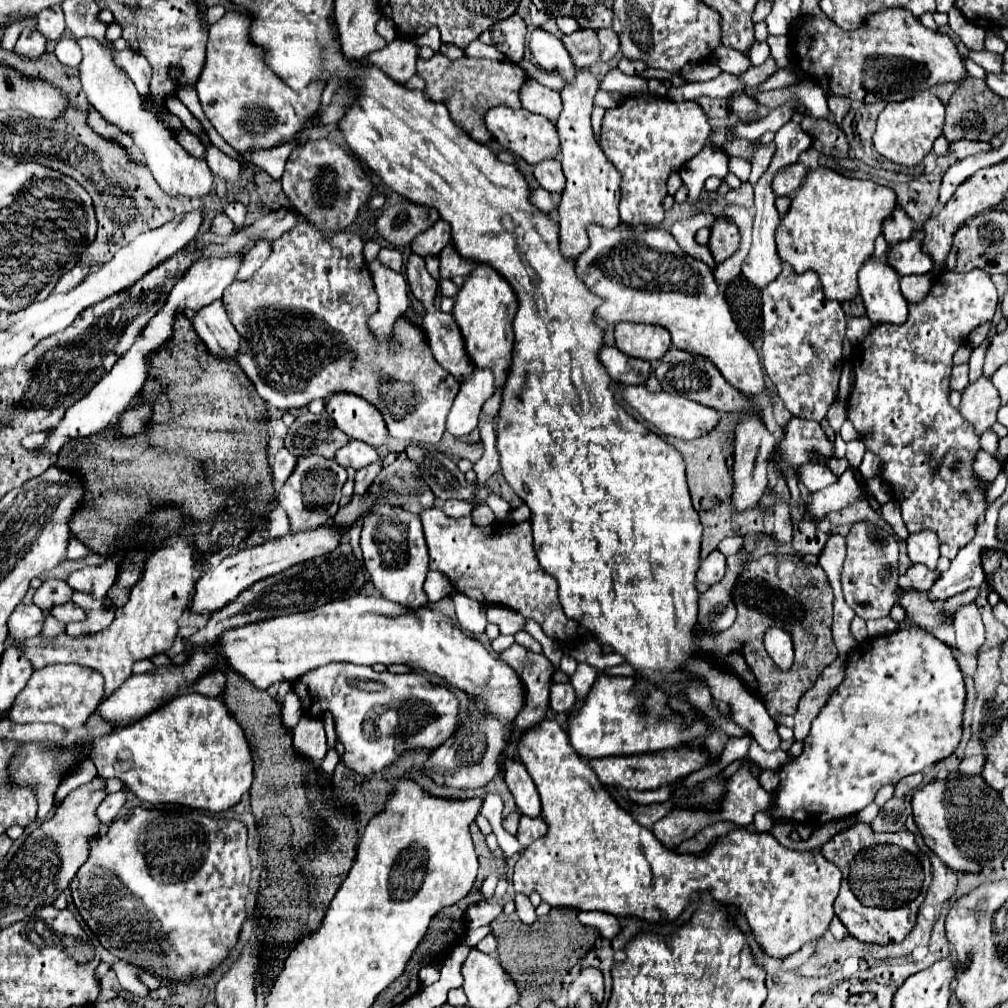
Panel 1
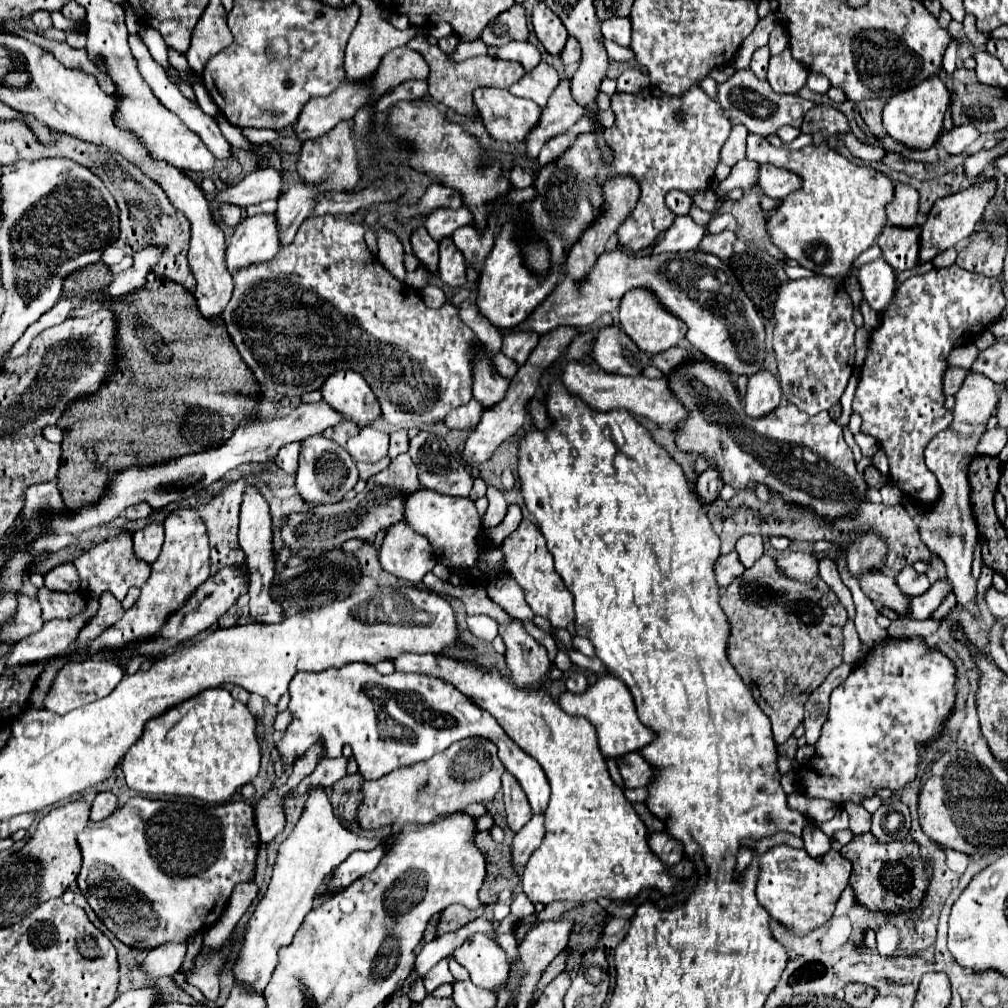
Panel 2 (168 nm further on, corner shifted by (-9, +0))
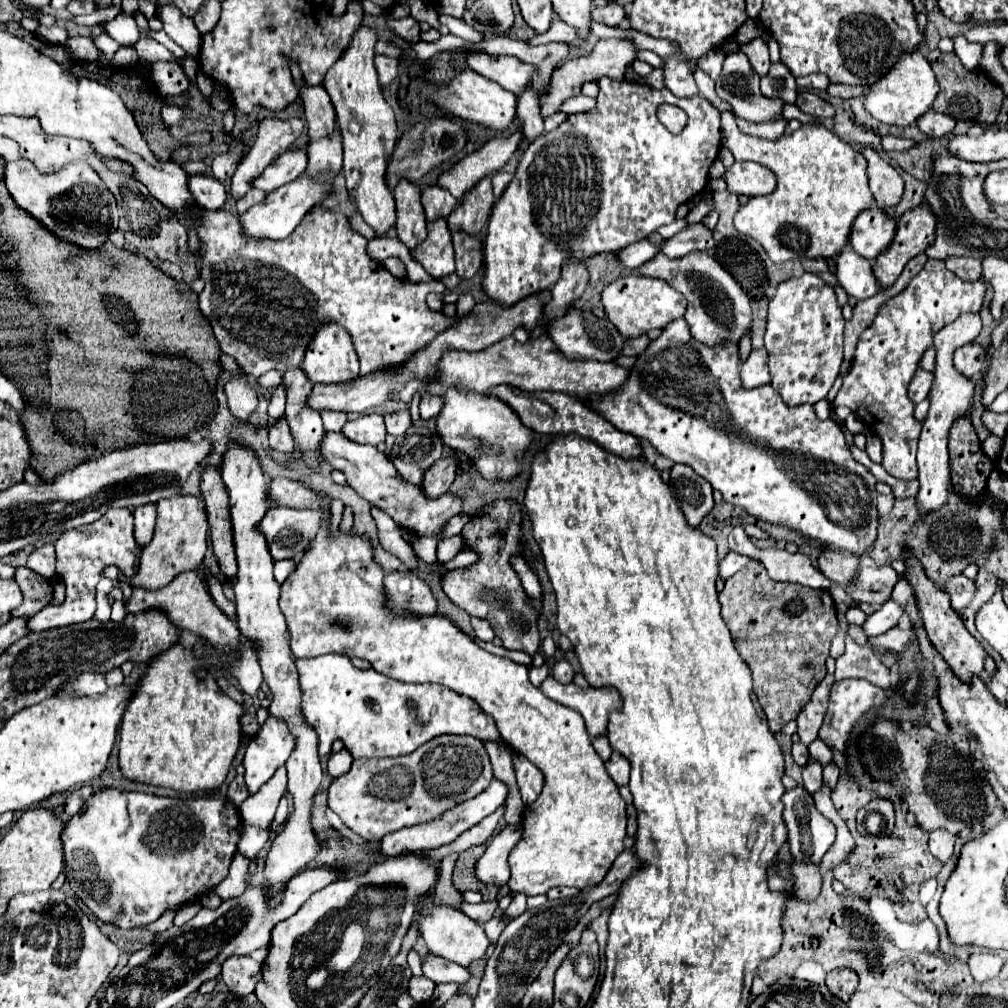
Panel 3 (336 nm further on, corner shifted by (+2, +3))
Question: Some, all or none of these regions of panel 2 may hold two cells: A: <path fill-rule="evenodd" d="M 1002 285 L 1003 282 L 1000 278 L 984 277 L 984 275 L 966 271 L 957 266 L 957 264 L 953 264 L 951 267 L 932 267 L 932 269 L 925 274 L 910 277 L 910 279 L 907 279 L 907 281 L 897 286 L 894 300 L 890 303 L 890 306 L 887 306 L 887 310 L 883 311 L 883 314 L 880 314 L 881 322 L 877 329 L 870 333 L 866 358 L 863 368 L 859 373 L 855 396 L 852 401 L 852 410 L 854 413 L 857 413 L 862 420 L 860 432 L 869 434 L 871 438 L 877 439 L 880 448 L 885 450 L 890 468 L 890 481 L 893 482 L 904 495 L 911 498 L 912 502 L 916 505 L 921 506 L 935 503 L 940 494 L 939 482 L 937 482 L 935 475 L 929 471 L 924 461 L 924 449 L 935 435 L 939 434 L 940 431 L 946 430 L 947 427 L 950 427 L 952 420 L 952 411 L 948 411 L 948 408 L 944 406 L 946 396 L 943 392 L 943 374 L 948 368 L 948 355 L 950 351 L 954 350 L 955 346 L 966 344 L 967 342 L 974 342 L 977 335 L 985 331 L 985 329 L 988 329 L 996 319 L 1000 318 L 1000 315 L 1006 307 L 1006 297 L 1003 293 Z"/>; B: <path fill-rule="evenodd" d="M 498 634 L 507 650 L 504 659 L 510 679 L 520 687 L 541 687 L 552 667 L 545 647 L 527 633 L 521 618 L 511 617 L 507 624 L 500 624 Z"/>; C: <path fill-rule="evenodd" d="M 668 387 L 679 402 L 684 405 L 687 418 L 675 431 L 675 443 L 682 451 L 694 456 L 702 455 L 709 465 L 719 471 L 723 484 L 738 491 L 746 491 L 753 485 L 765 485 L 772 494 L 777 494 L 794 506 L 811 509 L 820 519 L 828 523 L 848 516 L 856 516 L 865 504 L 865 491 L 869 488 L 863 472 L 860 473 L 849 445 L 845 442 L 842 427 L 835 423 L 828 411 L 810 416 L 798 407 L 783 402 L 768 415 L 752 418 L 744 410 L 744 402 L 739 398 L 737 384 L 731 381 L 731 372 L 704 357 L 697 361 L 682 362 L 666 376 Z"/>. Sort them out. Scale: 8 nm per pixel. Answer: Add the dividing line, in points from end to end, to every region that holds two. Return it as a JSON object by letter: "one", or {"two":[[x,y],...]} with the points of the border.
{"A":"one","B":"one","C":"one"}

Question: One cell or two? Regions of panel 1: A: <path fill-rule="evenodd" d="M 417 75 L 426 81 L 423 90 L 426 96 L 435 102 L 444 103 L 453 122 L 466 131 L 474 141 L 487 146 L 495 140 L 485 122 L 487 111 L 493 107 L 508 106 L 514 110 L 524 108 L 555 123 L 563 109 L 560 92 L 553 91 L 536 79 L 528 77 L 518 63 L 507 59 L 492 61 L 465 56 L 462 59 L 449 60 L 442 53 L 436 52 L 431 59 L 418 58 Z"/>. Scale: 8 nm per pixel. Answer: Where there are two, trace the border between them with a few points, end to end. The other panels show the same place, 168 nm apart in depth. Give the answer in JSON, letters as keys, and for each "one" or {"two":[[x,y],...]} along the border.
{"A":{"two":[[528,77],[522,83],[518,92],[522,108]]}}

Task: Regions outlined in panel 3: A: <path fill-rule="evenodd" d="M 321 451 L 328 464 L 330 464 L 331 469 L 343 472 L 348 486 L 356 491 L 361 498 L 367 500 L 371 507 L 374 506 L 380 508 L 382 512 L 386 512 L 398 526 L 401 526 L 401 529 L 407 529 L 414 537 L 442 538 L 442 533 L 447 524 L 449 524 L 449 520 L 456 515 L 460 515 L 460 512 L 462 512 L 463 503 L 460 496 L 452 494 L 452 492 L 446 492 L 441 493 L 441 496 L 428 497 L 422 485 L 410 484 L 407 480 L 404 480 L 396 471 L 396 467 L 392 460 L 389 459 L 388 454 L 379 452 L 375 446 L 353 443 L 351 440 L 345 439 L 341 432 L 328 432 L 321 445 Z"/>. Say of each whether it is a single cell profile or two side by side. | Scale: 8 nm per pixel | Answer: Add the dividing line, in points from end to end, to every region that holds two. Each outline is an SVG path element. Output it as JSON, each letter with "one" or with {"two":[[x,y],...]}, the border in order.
{"A":"one"}

